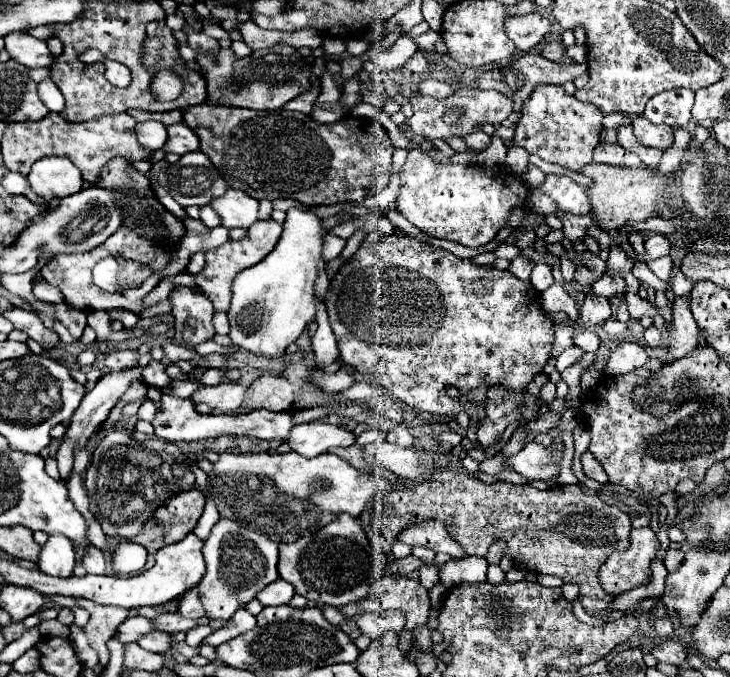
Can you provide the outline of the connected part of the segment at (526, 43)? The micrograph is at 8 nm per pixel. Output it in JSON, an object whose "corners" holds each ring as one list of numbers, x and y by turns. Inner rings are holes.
{"corners":[[531,13,523,17,507,17,505,29,507,29,507,35,511,35,511,41,515,41,515,47,527,53,547,33,551,33,551,21,549,17,539,13]]}

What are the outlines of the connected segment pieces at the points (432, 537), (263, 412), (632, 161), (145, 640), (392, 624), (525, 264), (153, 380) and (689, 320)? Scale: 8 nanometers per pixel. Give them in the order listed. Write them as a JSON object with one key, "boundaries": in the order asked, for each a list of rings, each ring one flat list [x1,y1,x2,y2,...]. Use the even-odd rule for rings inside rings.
{"boundaries":[[[413,521,413,525,407,525,407,529,403,529,403,533,397,539,411,547,423,545,433,549,435,553,447,553,453,559,467,557,463,553,463,547,447,533,441,521]],[[163,393,161,397,163,411,157,413,153,427,155,435,167,441,197,441,197,439,209,439,219,435,247,435,251,439,265,439,265,441,279,441,285,443,289,439,289,431,295,427,293,413,289,411,267,411,267,409,255,409,249,413,237,413,237,415,199,415,193,409,193,403,183,397,173,397]],[[599,143,595,147,595,155,593,155,595,163,607,163,607,165,635,165,639,167,641,161,637,155,633,155,631,151,619,147,617,143,609,145,609,143]],[[151,631,151,633,143,635,137,643,145,651,151,651,151,653,167,653,171,649,171,637,165,635,163,631]],[[379,611,379,613,361,613,357,627,371,639,379,639,387,631,401,633,405,627,405,617,399,611]],[[523,255,515,257,515,259,511,261,511,265,509,265,509,271,511,271,515,277,519,277,521,281,529,281,531,269,533,269,533,263,531,263,527,257,523,257]],[[151,361,143,371,145,371,145,383,147,383,147,385,151,385,151,387,159,387,159,389,169,387,171,379,165,375,165,367,163,367,161,363]],[[683,295,673,301,673,321,667,329,667,355,669,359,681,359,689,355,705,339,691,315,691,297]]]}

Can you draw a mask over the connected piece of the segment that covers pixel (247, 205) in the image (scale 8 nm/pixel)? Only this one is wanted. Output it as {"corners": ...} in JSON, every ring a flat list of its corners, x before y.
{"corners":[[227,189,219,201,215,199,211,207,221,215,223,227,227,229,249,229,259,221,259,203,237,189]]}

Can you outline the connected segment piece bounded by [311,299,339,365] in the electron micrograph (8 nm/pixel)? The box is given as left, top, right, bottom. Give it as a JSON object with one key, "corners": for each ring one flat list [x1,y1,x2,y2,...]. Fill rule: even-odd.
{"corners":[[317,299,317,333,313,335,311,339,311,347,313,347,313,353,315,353,315,361,317,365,321,363,333,363,339,355,337,351,337,341,333,337,333,331,329,327,329,319,327,319,327,313,325,313,325,303]]}

